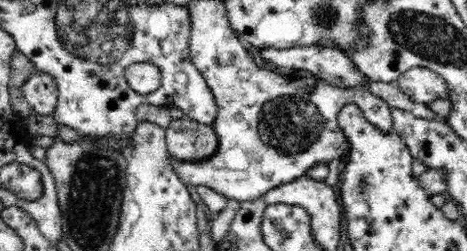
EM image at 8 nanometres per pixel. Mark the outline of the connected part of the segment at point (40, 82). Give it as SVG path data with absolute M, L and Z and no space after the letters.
M41 71L29 75L20 86L29 106L39 115L52 116L58 101L57 86L53 78Z

